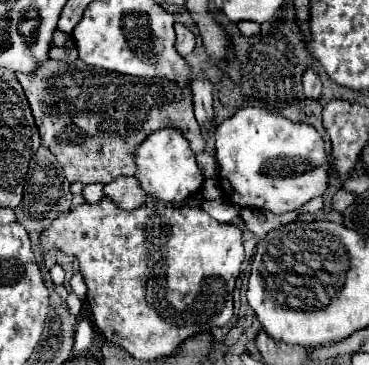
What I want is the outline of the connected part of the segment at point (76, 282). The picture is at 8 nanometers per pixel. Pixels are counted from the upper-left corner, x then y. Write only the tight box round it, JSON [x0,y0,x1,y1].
[70,270,86,300]

